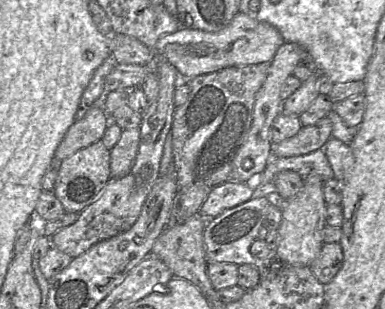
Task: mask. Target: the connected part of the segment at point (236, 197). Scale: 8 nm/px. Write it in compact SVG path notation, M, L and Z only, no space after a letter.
M228 181L211 188L200 208L204 218L210 219L223 211L240 205L253 197L254 190L244 182Z

